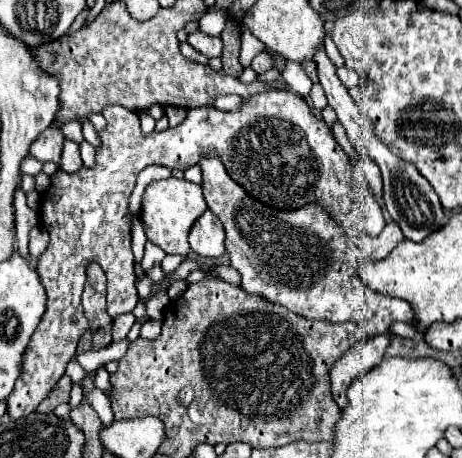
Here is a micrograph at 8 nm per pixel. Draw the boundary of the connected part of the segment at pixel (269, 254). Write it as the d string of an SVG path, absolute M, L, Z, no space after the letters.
M203 157L199 159L199 167L203 173L201 187L205 203L225 227L225 247L247 293L257 293L307 319L329 323L353 321L367 337L385 333L393 321L411 321L411 305L407 301L363 287L357 275L359 265L385 259L405 239L395 223L387 223L379 237L361 233L355 239L347 239L321 207L309 205L299 211L271 211L271 207L255 203L227 175L221 159Z

